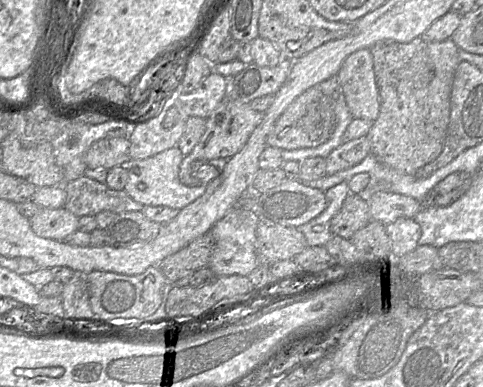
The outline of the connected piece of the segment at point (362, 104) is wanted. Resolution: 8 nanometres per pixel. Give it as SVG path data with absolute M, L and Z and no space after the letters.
M363 48L350 54L337 76L352 116L375 121L380 112L380 96L370 49Z

